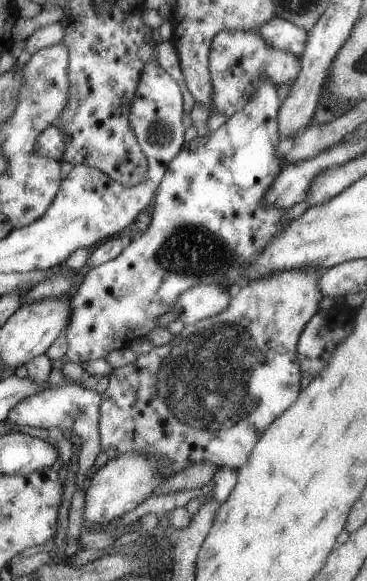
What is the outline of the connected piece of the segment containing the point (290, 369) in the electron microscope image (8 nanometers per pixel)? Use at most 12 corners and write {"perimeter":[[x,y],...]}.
{"perimeter":[[315,267],[113,369],[108,459],[237,471],[299,397]]}

